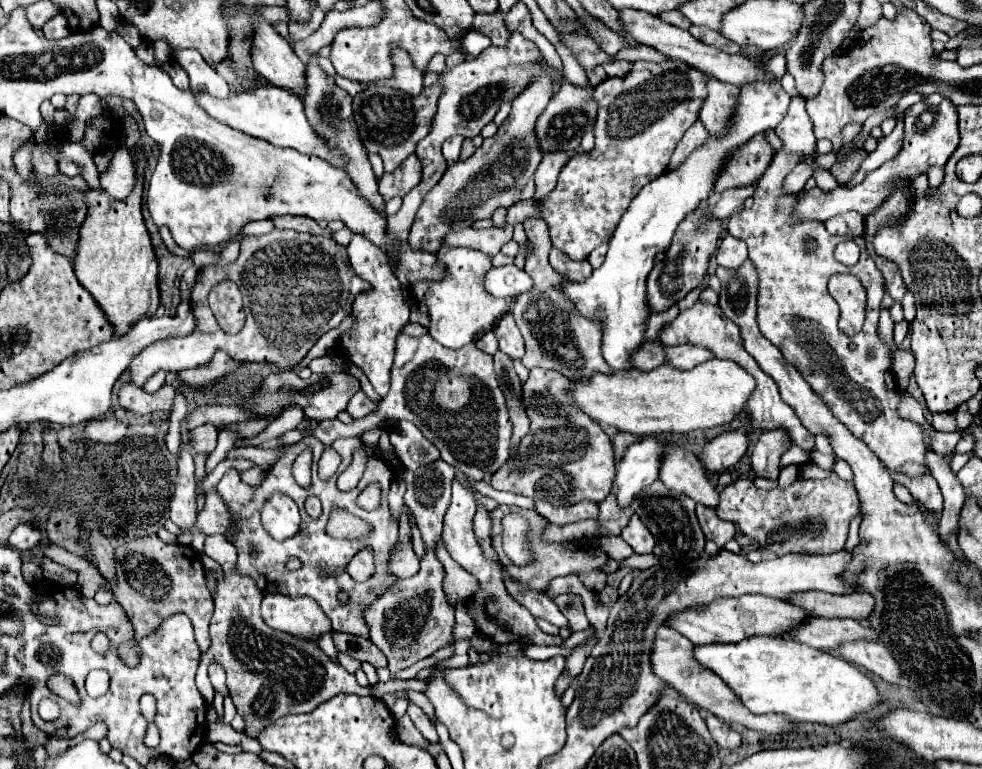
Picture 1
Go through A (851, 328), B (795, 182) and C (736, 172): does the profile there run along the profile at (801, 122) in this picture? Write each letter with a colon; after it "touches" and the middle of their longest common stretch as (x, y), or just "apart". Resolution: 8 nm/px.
A: touches (840, 308)
B: touches (783, 182)
C: touches (767, 167)

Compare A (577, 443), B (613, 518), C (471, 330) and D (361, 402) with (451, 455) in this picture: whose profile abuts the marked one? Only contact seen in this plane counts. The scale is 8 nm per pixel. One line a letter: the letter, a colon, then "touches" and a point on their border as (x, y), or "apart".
A: touches (498, 470)
B: apart
C: touches (447, 347)
D: touches (369, 414)

